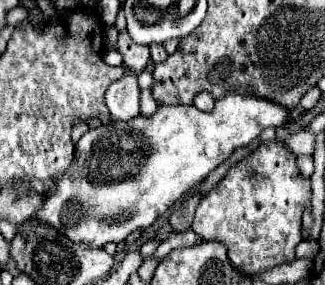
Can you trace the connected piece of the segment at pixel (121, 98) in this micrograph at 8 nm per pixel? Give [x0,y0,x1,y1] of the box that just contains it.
[105,72,141,120]

